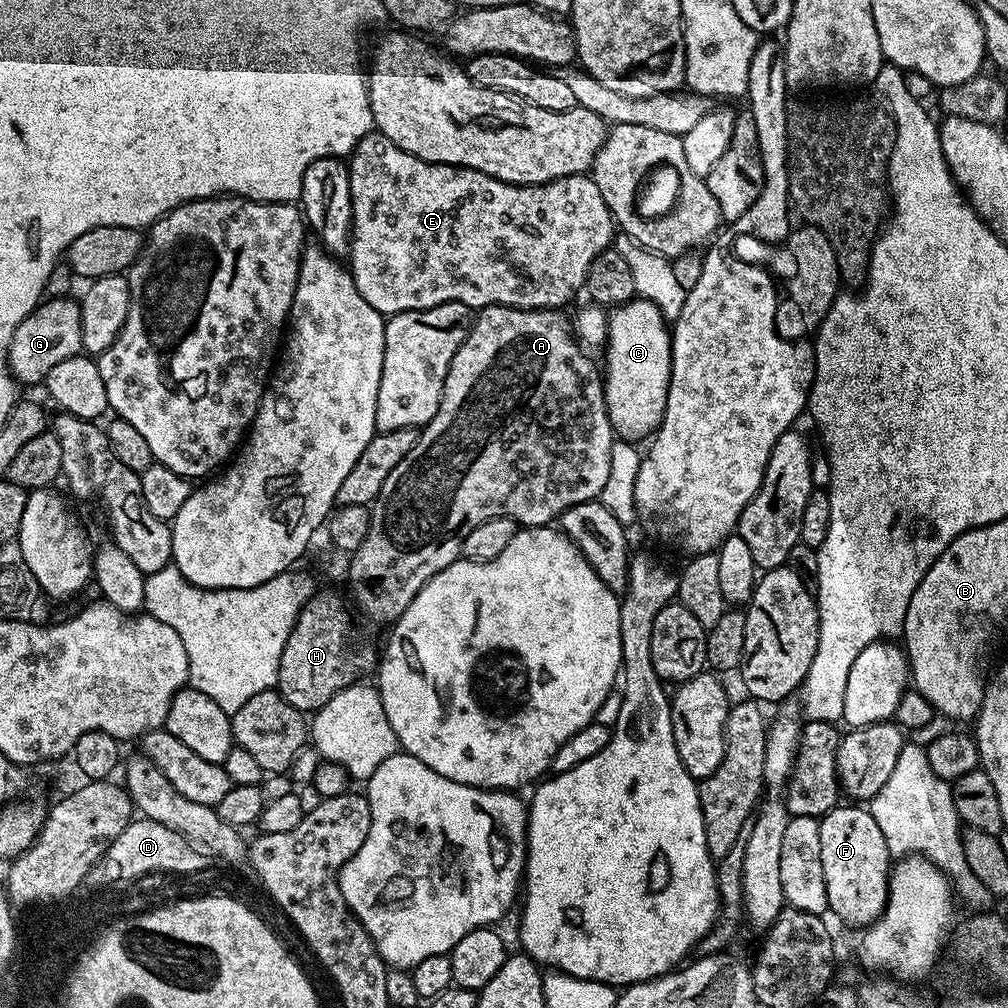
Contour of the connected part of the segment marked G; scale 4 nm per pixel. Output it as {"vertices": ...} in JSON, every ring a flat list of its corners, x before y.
{"vertices":[[53,296,37,304,32,313,26,318,22,318,18,330,14,330,14,338,10,340,8,347,8,370,21,385,37,384,40,386,43,385,46,374,50,374,50,370,54,370,54,366,58,366,58,362,66,362,66,358,79,356,81,352,82,314,80,305,75,299,67,296]]}

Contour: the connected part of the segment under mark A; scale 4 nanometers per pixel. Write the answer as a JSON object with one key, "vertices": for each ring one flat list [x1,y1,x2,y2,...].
{"vertices":[[492,304,492,305,490,305,490,306,489,306,489,307,488,307,488,308,482,308,482,309,479,309,479,311,477,311,477,312,476,312,476,313,475,313,475,316,474,316,474,319,473,319,473,322,472,322,472,329,470,329,470,331,468,331,468,336,467,336,467,338,466,338,466,339,465,339,465,340,464,340,464,341,463,341,463,342,462,342,462,346,458,346,458,350,457,350,457,351,456,351,456,353,455,353,455,354,454,354,454,358,453,358,453,359,452,359,452,361,451,361,451,362,450,362,450,370,449,370,449,371,448,371,448,373,447,373,447,374,446,374,446,382,445,382,445,383,444,383,444,389,443,389,443,390,442,390,442,398,441,398,441,399,440,399,440,405,439,405,439,406,438,406,438,414,434,414,434,418,433,418,433,419,432,419,432,420,431,420,431,421,430,421,430,423,429,423,429,424,426,424,426,425,424,425,424,427,423,427,423,429,422,429,422,431,421,431,421,432,420,432,420,433,419,433,419,435,417,435,417,438,416,438,416,445,415,445,415,446,414,446,414,450,410,450,410,454,406,454,406,458,402,458,402,462,398,462,398,466,394,466,394,470,390,470,390,474,386,474,386,482,382,482,382,490,381,490,381,491,380,491,380,492,379,492,379,494,378,494,378,495,377,495,377,496,376,496,376,498,375,498,375,501,374,501,374,503,373,503,373,504,372,504,372,505,371,505,371,510,372,510,372,521,371,521,371,522,370,522,370,530,366,530,366,540,365,540,365,541,364,541,364,542,362,542,362,546,358,546,358,550,357,550,357,551,356,551,356,552,353,552,353,553,351,553,351,556,350,556,350,559,349,559,349,560,348,560,348,561,347,561,347,564,346,564,346,581,347,581,347,580,348,580,348,588,349,588,349,590,350,590,350,591,352,591,352,600,353,600,353,601,352,601,352,600,351,600,351,603,352,603,352,604,353,604,353,605,354,605,354,608,355,608,355,604,354,604,354,603,356,603,356,608,357,608,357,610,358,610,358,611,360,611,360,612,361,612,361,614,362,614,362,615,364,615,364,616,365,616,365,618,366,618,366,619,368,619,368,620,369,620,369,622,370,622,370,623,372,623,372,624,385,624,385,626,391,626,391,625,393,625,393,624,395,624,395,623,396,623,396,620,397,620,397,619,398,619,398,617,399,617,399,616,400,616,400,615,401,615,401,614,402,614,402,613,404,613,404,611,405,611,405,610,406,610,406,606,410,606,410,602,411,602,411,601,412,601,412,599,413,599,413,598,414,598,414,594,418,594,418,590,422,590,422,586,426,586,426,582,430,582,430,578,434,578,434,574,438,574,438,573,439,573,439,572,441,572,441,571,442,571,442,570,446,570,446,566,450,566,450,565,451,565,451,564,452,564,452,563,453,563,453,562,455,562,455,561,456,561,456,560,458,560,458,559,461,559,461,554,460,554,460,547,461,547,461,546,462,546,462,542,463,542,463,541,464,541,464,539,465,539,465,538,466,538,466,534,470,534,470,530,474,530,474,526,482,526,482,522,486,522,486,521,487,521,487,520,489,520,489,519,490,519,490,518,498,518,498,517,499,517,499,516,505,516,505,517,506,517,506,518,510,518,510,519,511,519,511,520,514,520,514,521,516,521,516,523,517,523,517,525,520,525,520,526,527,526,527,527,530,527,530,528,543,528,543,527,545,527,545,526,548,526,548,525,551,525,551,524,552,524,552,523,553,523,553,522,556,522,556,521,559,521,559,519,560,519,560,516,561,516,561,514,563,514,563,512,565,512,565,511,566,511,566,510,570,510,570,506,578,506,578,505,579,505,579,504,581,504,581,503,582,503,582,502,586,502,586,501,587,501,587,500,595,500,595,499,597,499,597,497,599,497,599,496,600,496,600,495,601,495,601,492,602,492,602,490,603,490,603,486,605,486,605,484,606,484,606,478,608,478,608,477,609,477,609,473,610,473,610,456,611,456,611,446,612,446,612,443,613,443,613,441,614,441,614,433,613,433,613,431,612,431,612,423,611,423,611,422,610,422,610,418,609,418,609,417,608,417,608,411,607,411,607,410,606,410,606,402,605,402,605,401,604,401,604,382,603,382,603,379,602,379,602,372,601,372,601,369,600,369,600,372,599,372,599,370,598,370,598,369,596,369,596,364,595,364,595,362,594,362,594,361,592,361,592,360,591,360,591,358,590,358,590,357,588,357,588,356,591,356,591,355,589,355,589,353,588,353,588,352,587,352,587,351,585,351,585,349,584,349,584,348,583,348,583,347,581,347,581,345,580,345,580,344,579,344,579,343,578,343,578,341,577,341,577,339,576,339,576,337,575,337,575,335,574,335,574,328,573,328,573,325,572,325,572,324,571,324,571,323,570,323,570,320,569,320,569,317,568,317,568,320,567,320,567,318,566,318,566,317,564,317,564,316,563,316,563,315,564,315,564,314,565,314,565,313,564,313,564,312,563,312,563,311,560,311,560,310,553,310,553,309,550,309,550,308,507,308,507,307,506,307,506,306,502,306,502,305,501,305,501,304]]}

